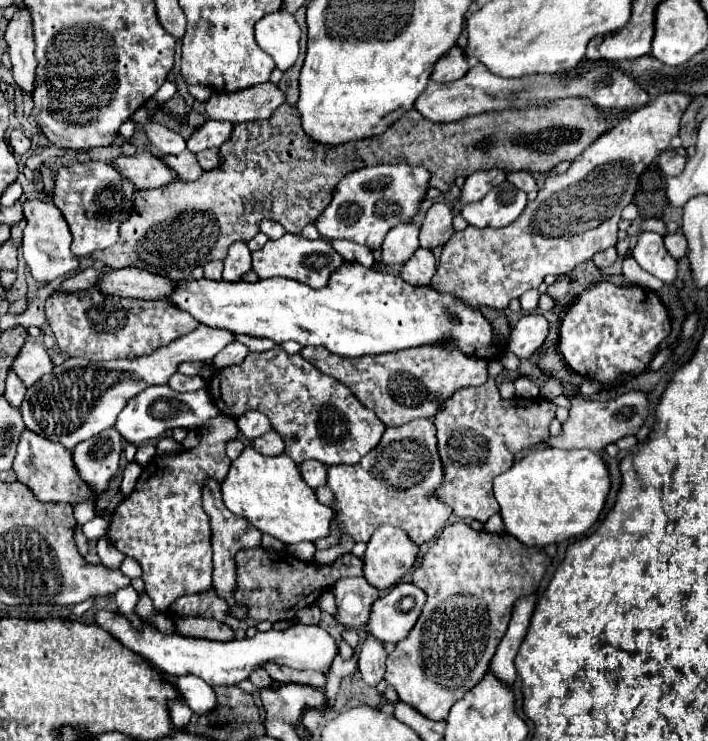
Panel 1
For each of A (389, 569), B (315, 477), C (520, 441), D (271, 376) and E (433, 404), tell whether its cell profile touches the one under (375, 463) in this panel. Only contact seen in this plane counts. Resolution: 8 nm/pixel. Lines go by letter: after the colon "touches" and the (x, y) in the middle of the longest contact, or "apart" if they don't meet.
A: touches (394, 527)
B: touches (327, 475)
C: touches (443, 468)
D: touches (363, 455)
E: touches (409, 421)

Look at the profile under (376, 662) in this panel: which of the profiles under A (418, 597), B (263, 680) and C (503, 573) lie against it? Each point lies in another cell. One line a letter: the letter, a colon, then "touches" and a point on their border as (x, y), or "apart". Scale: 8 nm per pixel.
A: touches (376, 640)
B: apart
C: touches (385, 667)

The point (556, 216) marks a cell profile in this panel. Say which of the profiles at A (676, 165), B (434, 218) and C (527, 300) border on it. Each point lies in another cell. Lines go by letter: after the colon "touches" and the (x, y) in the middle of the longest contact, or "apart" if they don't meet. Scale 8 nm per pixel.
A: touches (659, 153)
B: touches (449, 239)
C: touches (527, 291)

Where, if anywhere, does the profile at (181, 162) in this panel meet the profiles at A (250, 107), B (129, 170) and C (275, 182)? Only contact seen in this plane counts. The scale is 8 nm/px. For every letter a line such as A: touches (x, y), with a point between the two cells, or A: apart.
A: apart
B: touches (168, 168)
C: touches (193, 179)

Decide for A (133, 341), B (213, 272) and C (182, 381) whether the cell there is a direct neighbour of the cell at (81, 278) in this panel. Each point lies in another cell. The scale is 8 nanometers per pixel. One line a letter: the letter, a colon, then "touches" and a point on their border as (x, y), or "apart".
A: touches (79, 289)
B: apart
C: apart

